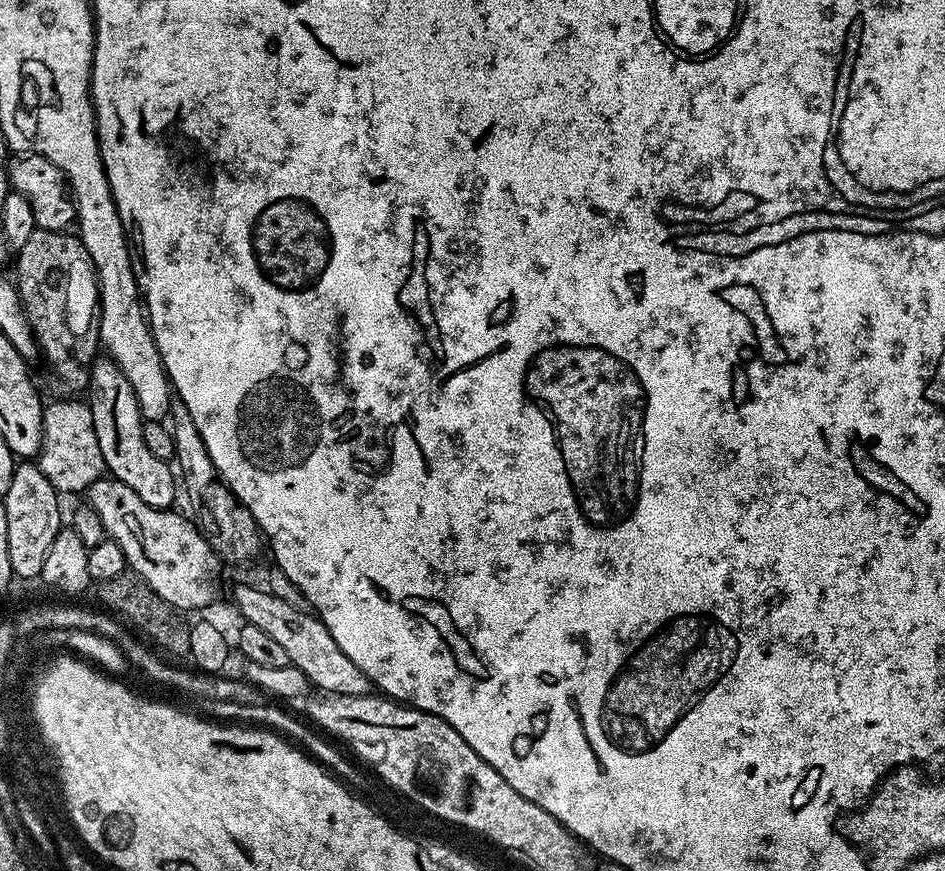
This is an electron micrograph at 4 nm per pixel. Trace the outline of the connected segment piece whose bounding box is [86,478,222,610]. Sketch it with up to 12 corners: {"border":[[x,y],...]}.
{"border":[[94,481],[125,565],[176,610],[215,598],[222,561],[187,515]]}

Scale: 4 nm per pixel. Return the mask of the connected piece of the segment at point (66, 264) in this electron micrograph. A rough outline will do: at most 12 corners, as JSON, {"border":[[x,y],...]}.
{"border":[[37,228],[14,283],[42,360],[83,393],[100,343],[86,246]]}

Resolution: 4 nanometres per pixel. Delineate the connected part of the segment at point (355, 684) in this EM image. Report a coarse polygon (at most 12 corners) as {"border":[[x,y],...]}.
{"border":[[252,584],[232,600],[313,689],[367,696],[372,679],[319,616]]}

